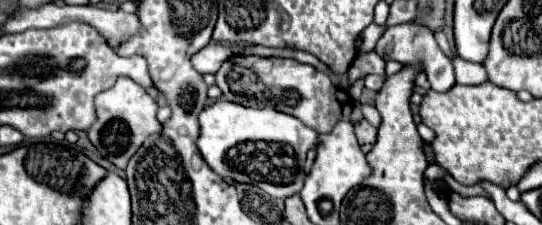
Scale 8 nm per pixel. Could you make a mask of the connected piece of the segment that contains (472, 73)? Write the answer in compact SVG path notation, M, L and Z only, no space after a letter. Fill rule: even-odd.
M454 57L452 63L456 69L456 83L460 85L479 85L488 80L483 65L470 65L468 61L462 61L460 57Z

